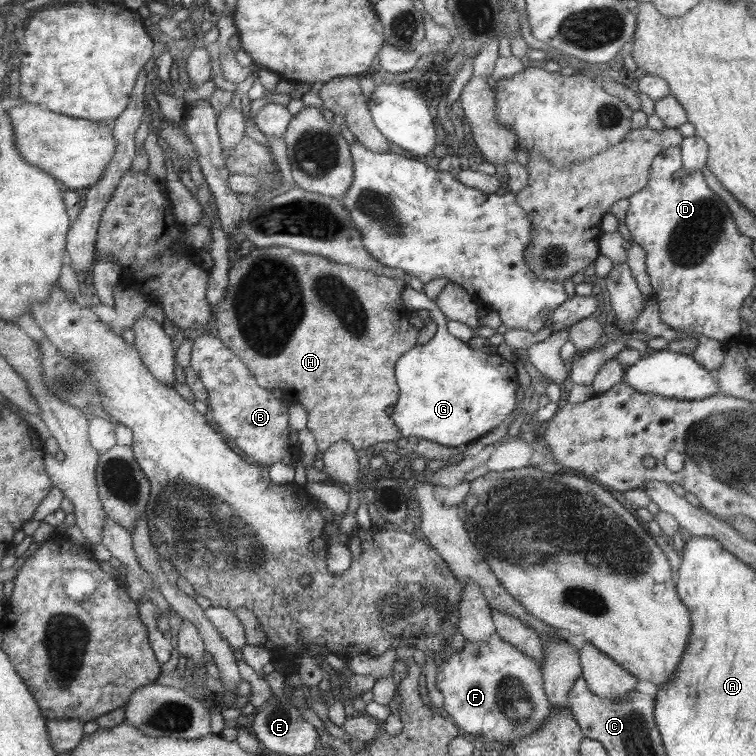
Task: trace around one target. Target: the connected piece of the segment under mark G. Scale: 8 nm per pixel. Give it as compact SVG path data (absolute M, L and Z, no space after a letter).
M405 286L405 306L415 312L426 309L436 324L436 333L426 344L401 354L395 364L399 397L393 405L391 419L398 435L401 438L415 436L441 446L456 447L467 446L495 430L515 408L518 382L513 366L501 356L471 350L467 344L447 333L445 315L423 292Z

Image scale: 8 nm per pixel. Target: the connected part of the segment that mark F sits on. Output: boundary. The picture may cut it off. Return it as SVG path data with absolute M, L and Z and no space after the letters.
M492 634L487 642L464 643L460 651L451 650L449 658L438 666L435 686L443 696L443 712L467 734L483 738L491 750L510 747L514 740L535 733L551 715L552 706L544 694L544 682L536 662Z

